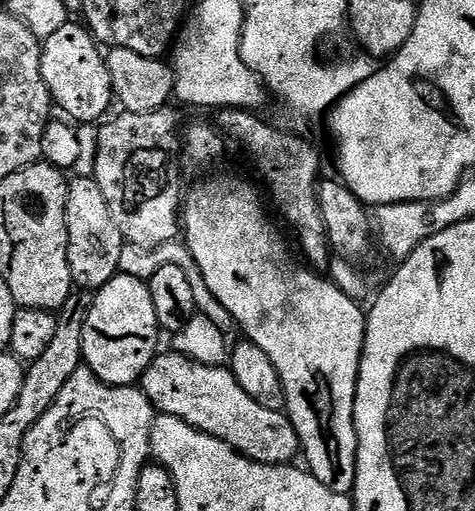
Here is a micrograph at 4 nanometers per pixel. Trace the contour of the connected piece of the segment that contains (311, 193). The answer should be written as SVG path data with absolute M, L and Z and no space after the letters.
M226 109L221 115L223 127L221 130L227 136L230 134L242 139L255 169L262 174L263 181L270 186L270 195L274 198L279 213L286 215L287 221L294 226L294 231L302 242L302 251L310 258L309 266L314 269L325 268L331 262L332 248L318 200L320 182L318 170L322 167L322 159L318 156L317 149L308 140L301 139L298 135L289 135L288 132L281 131L280 128L273 127L262 119L257 119L254 116L257 114L253 110Z

